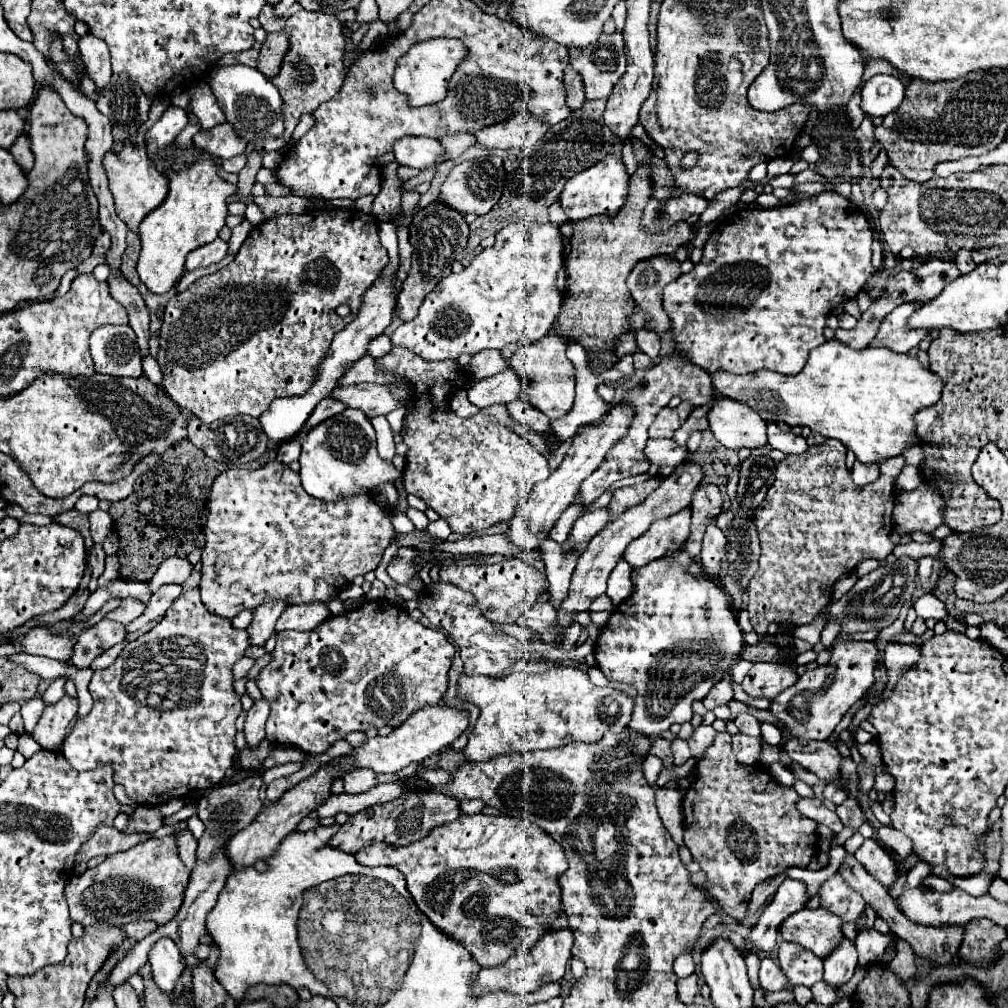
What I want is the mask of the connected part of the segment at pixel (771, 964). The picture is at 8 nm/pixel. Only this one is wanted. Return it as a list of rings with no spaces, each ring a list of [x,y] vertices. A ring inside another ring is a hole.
[[[772,958],[762,960],[762,964],[760,964],[760,986],[768,992],[782,990],[784,986],[788,986],[788,980],[784,978],[776,960],[772,960]]]

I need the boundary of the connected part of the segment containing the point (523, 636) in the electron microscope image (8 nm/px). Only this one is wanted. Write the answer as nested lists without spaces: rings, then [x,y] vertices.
[[[686,462],[686,464],[678,466],[678,468],[674,468],[674,472],[672,472],[668,478],[662,480],[660,488],[654,490],[642,504],[638,504],[638,506],[634,506],[634,508],[628,508],[618,520],[606,524],[606,526],[590,540],[588,548],[580,554],[578,564],[576,564],[576,568],[574,568],[568,594],[566,594],[566,598],[562,600],[560,612],[558,612],[558,616],[556,616],[556,626],[552,624],[548,630],[536,632],[536,630],[532,630],[532,628],[522,628],[522,626],[518,626],[518,624],[506,624],[506,626],[500,626],[500,630],[504,630],[506,634],[518,638],[524,646],[526,646],[526,644],[532,644],[534,640],[540,640],[540,642],[546,642],[546,644],[558,648],[558,646],[562,644],[562,640],[564,640],[564,630],[566,630],[570,624],[574,624],[572,614],[588,610],[590,604],[592,604],[598,596],[602,596],[602,594],[606,592],[606,580],[608,580],[610,572],[616,568],[618,560],[622,558],[622,552],[626,550],[626,546],[628,546],[632,540],[636,540],[638,536],[642,536],[654,520],[666,518],[666,516],[670,516],[670,514],[674,514],[674,512],[680,512],[682,508],[690,506],[690,502],[692,502],[692,492],[694,492],[696,486],[702,482],[702,478],[704,478],[704,470],[702,470],[696,462]]]

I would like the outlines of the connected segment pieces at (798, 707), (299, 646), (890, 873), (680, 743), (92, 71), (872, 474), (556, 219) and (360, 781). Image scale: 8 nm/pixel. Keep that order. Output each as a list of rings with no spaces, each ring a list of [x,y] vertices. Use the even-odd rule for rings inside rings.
[[[836,642],[832,660],[826,666],[806,670],[794,686],[770,700],[768,710],[782,726],[782,734],[798,738],[802,744],[810,740],[826,740],[852,704],[872,688],[876,656],[878,650],[874,642]]]
[[[370,600],[364,602],[360,608],[356,610],[348,610],[340,616],[330,616],[326,618],[318,628],[310,630],[310,632],[296,632],[296,630],[284,630],[276,634],[276,648],[272,652],[272,660],[262,668],[262,672],[256,676],[256,686],[260,688],[262,696],[268,700],[270,704],[270,720],[266,720],[266,740],[272,740],[274,746],[278,744],[286,744],[286,746],[296,746],[306,754],[322,754],[326,752],[336,740],[344,738],[348,732],[354,730],[368,730],[368,728],[382,728],[382,726],[392,726],[398,728],[412,712],[420,710],[422,706],[434,706],[440,704],[442,696],[448,690],[448,670],[452,666],[452,658],[454,658],[454,646],[448,642],[448,638],[440,632],[440,630],[432,630],[422,626],[418,620],[410,618],[410,614],[396,604],[390,604],[388,600]]]
[[[874,838],[866,840],[856,850],[854,856],[884,888],[890,888],[896,882],[896,878],[898,878],[896,862],[892,860],[892,856]]]
[[[672,740],[672,754],[674,754],[674,764],[676,766],[690,760],[690,748],[684,740]]]
[[[86,34],[78,40],[78,48],[80,48],[80,56],[82,62],[86,66],[86,72],[92,76],[92,80],[98,84],[98,94],[102,92],[102,88],[108,86],[110,76],[112,76],[112,66],[110,66],[110,52],[108,52],[108,44],[100,38],[96,38],[94,34]]]
[[[858,460],[854,462],[852,480],[854,480],[858,486],[866,486],[866,484],[874,482],[878,476],[880,476],[878,464],[862,464],[862,462],[858,462]]]
[[[556,202],[556,204],[552,204],[550,206],[550,222],[554,224],[554,226],[560,226],[560,224],[564,224],[564,222],[568,222],[568,216],[564,214],[564,210],[560,208],[560,204]]]
[[[354,770],[344,776],[344,792],[348,794],[364,794],[376,784],[376,774],[370,770]]]

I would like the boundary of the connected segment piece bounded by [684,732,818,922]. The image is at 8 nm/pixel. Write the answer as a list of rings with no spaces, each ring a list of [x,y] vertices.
[[[718,734],[714,744],[706,750],[704,760],[696,766],[698,780],[684,796],[684,844],[690,848],[692,858],[706,874],[706,882],[702,888],[706,888],[706,892],[720,904],[720,908],[730,918],[742,922],[746,918],[748,900],[756,884],[778,876],[790,866],[806,868],[816,852],[818,834],[816,822],[806,816],[800,816],[798,808],[794,808],[794,804],[798,802],[796,790],[774,782],[772,774],[758,764],[738,764],[730,740],[730,734]]]

